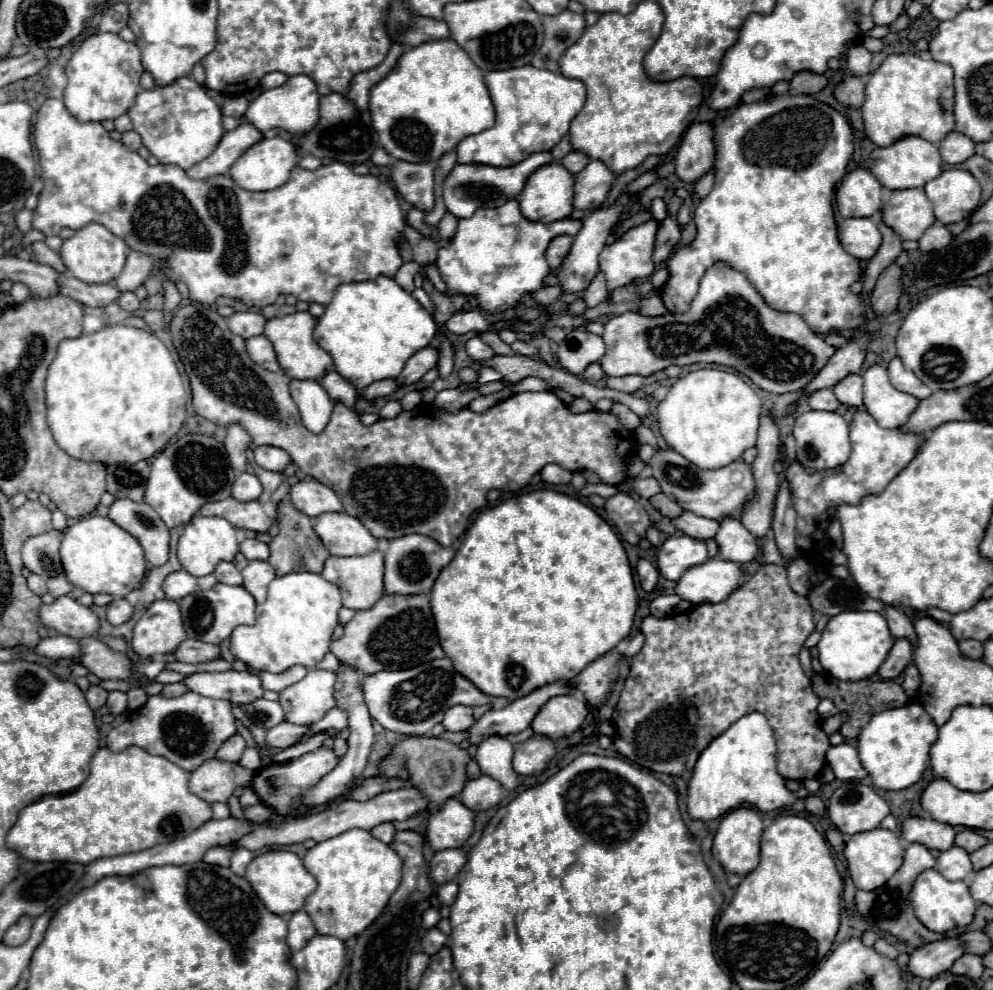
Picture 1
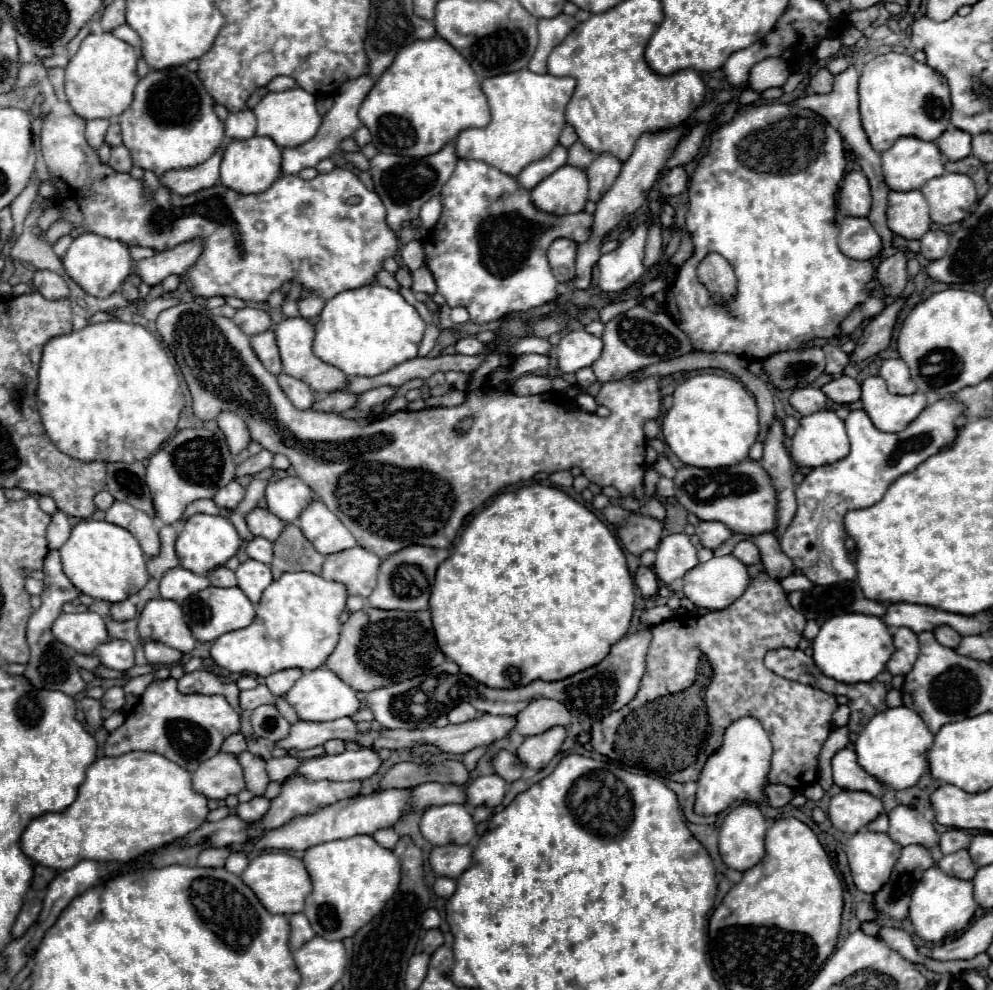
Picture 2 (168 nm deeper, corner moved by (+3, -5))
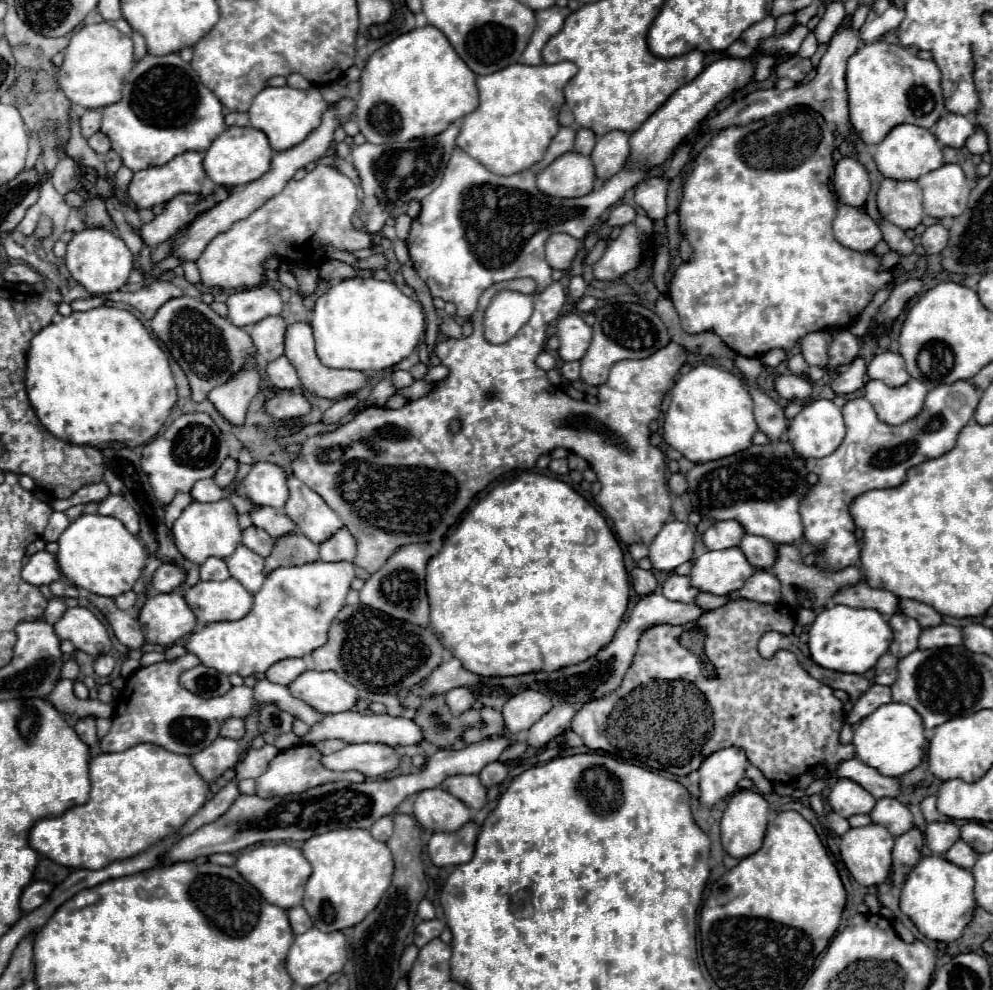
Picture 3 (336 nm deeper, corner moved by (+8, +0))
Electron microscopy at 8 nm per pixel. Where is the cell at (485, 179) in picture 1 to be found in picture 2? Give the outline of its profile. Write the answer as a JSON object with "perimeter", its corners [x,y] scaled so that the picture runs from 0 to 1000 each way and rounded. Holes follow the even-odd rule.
{"perimeter":[[[562,145],[562,147],[556,152],[554,158],[546,160],[546,162],[534,166],[534,168],[530,168],[530,170],[524,174],[524,178],[522,178],[520,182],[522,182],[528,190],[536,192],[544,182],[548,182],[550,178],[554,178],[556,174],[560,174],[564,168],[570,166],[570,160],[572,160],[570,154],[572,154],[572,152]]]}

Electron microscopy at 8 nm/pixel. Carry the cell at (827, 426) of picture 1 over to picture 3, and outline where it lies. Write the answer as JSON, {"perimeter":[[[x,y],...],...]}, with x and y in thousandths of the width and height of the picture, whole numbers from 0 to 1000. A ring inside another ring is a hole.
{"perimeter":[[[823,403],[815,405],[807,417],[803,417],[793,435],[793,443],[809,464],[837,460],[851,441],[851,429],[847,413],[839,405]]]}

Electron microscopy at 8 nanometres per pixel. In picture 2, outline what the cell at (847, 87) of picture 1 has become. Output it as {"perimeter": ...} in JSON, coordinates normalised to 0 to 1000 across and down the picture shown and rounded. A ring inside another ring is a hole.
{"perimeter":[[[824,69],[816,75],[816,91],[818,93],[836,93],[836,85],[838,85],[838,75],[832,69]]]}

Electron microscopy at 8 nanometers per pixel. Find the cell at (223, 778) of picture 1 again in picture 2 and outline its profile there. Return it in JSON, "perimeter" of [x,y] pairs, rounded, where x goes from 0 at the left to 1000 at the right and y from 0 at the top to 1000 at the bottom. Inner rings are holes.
{"perimeter":[[[220,760],[216,766],[199,774],[193,782],[193,792],[197,800],[203,800],[213,808],[226,808],[232,802],[240,802],[246,796],[240,766],[230,760]]]}

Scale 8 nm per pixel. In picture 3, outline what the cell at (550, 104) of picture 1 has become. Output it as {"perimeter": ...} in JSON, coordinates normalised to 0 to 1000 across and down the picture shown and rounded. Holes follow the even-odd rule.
{"perimeter":[[[565,62],[541,68],[519,64],[496,76],[480,78],[484,104],[466,120],[460,148],[501,177],[517,177],[543,165],[557,136],[563,132],[561,114],[567,106],[567,88],[579,74],[579,64]]]}

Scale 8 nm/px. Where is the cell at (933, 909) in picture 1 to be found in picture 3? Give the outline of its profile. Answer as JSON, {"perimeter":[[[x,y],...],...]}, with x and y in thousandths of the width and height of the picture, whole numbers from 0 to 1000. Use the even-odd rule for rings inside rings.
{"perimeter":[[[936,864],[930,866],[917,880],[915,888],[907,898],[907,920],[919,930],[927,944],[942,951],[962,951],[970,944],[972,934],[980,926],[982,906],[980,906],[980,884],[950,866]]]}

